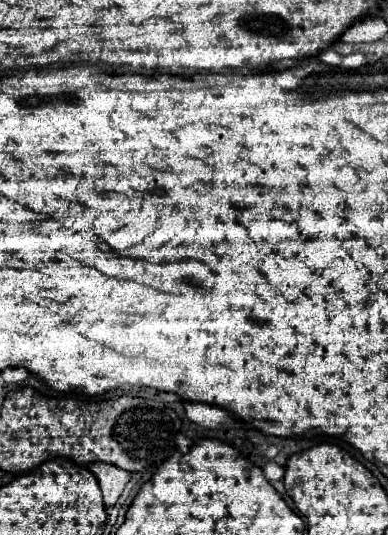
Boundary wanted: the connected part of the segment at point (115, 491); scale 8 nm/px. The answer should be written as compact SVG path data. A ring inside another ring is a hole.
M90 463L88 469L96 475L96 479L100 483L100 489L104 495L104 505L112 507L118 501L124 485L128 483L130 473L120 467L108 465L108 463Z

